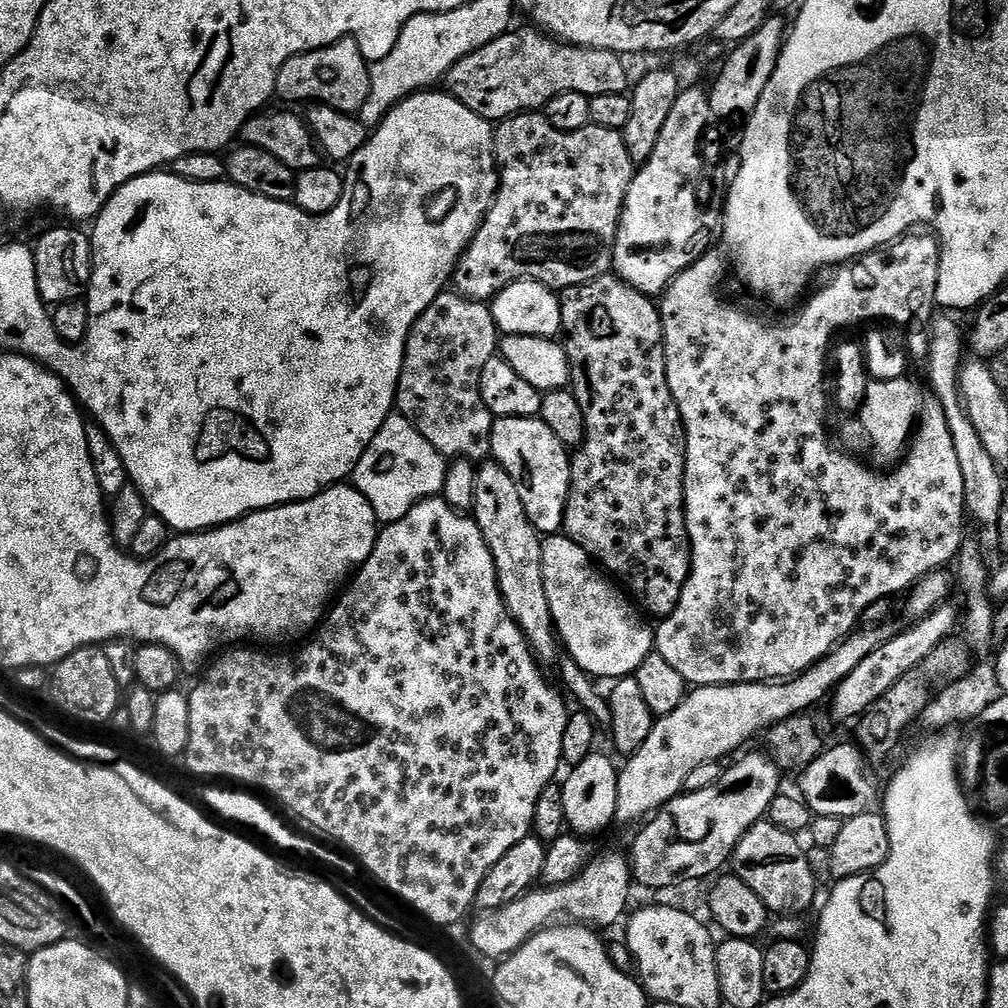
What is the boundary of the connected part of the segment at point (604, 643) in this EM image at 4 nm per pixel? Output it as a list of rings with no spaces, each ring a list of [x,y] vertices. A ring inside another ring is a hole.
[[[563,534],[549,535],[542,543],[542,578],[546,582],[546,602],[550,602],[552,623],[556,626],[558,639],[567,655],[572,656],[574,662],[578,662],[578,666],[582,666],[582,670],[586,670],[593,678],[605,676],[608,682],[615,682],[635,674],[638,666],[642,666],[642,662],[654,650],[654,628],[651,623],[647,624],[649,621],[629,599],[625,589],[613,583],[597,567],[592,557],[586,554],[586,550],[582,550],[582,546]]]

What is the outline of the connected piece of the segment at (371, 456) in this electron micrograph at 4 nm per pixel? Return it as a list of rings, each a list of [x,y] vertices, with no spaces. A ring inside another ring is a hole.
[[[393,414],[382,422],[382,430],[374,434],[374,442],[366,446],[358,466],[352,471],[351,483],[370,502],[377,521],[381,525],[398,522],[419,500],[430,500],[439,497],[446,482],[446,458],[406,417]]]

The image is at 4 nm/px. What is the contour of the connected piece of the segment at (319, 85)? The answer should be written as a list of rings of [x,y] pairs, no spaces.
[[[354,38],[339,40],[338,43],[331,44],[331,46],[328,48],[319,48],[318,50],[314,50],[313,52],[304,52],[301,56],[295,56],[294,58],[287,60],[287,62],[285,62],[285,64],[282,66],[282,70],[276,73],[275,95],[277,97],[281,96],[281,98],[284,100],[308,100],[307,102],[328,104],[334,110],[338,110],[339,112],[350,112],[356,114],[359,113],[360,107],[363,106],[368,98],[368,95],[370,94],[370,74],[368,73],[369,67],[369,61],[364,59],[362,50],[358,46],[358,42]]]

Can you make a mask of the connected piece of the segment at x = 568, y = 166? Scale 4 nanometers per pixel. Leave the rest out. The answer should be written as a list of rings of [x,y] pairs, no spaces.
[[[523,112],[520,116],[512,116],[508,120],[501,120],[495,125],[494,131],[496,133],[496,166],[500,170],[500,185],[490,210],[484,216],[483,222],[480,223],[480,229],[474,234],[467,250],[456,264],[454,273],[455,291],[461,292],[464,296],[469,296],[472,300],[491,302],[501,290],[510,286],[516,280],[533,280],[534,282],[542,282],[547,288],[563,290],[585,284],[599,276],[609,275],[612,267],[612,255],[614,254],[614,242],[620,225],[620,215],[626,202],[626,190],[630,190],[630,182],[636,176],[638,167],[630,158],[630,150],[626,150],[624,133],[606,130],[602,126],[591,122],[584,128],[579,128],[573,132],[563,132],[548,121],[547,115],[540,112]]]

